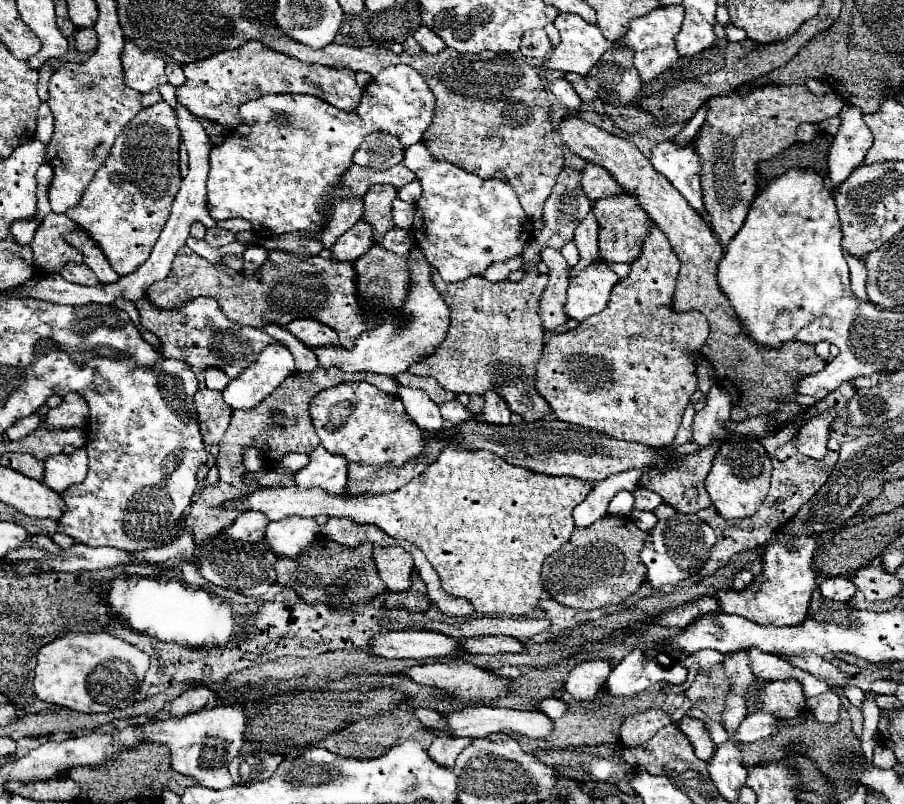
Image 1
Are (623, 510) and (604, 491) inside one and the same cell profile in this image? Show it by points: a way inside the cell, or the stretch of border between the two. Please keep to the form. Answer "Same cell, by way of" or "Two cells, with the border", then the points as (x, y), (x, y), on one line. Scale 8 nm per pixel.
Two cells, with the border (607, 513), (608, 506), (610, 505), (610, 500), (612, 500), (612, 498), (616, 494), (618, 494), (618, 492), (621, 492), (622, 490), (632, 492)

